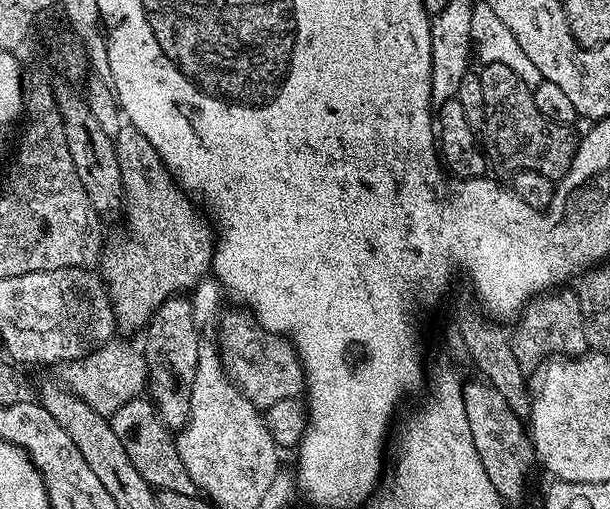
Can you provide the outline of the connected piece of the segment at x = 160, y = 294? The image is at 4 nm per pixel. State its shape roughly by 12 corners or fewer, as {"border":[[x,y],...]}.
{"border":[[141,129],[114,132],[127,239],[101,251],[120,332],[211,271],[213,227]]}

